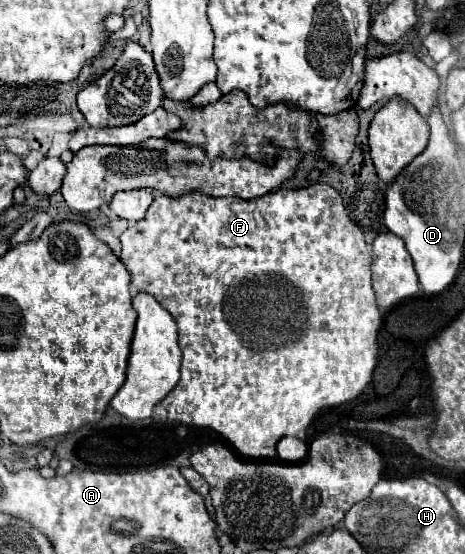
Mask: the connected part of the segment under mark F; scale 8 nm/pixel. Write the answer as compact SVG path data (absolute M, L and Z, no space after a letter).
M315 182L302 189L278 189L260 199L244 201L240 197L208 197L190 193L180 199L158 195L148 207L146 217L130 225L122 237L122 263L132 273L132 283L140 293L150 293L174 317L178 325L178 345L182 351L182 367L178 385L162 399L170 421L192 427L208 427L226 437L232 447L250 459L274 459L276 443L282 437L298 437L306 441L307 429L316 415L326 407L342 405L356 399L372 379L378 355L378 329L382 315L372 289L372 257L360 227L348 217L342 197L326 183Z

